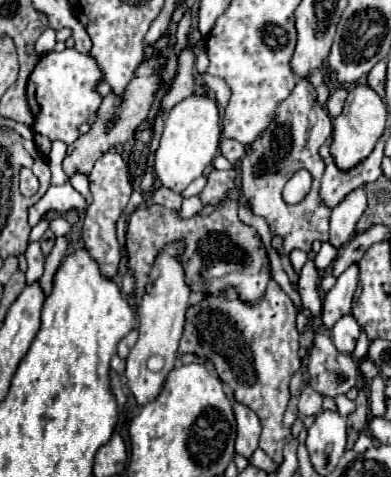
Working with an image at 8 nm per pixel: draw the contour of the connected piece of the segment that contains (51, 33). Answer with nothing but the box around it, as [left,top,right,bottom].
[36,28,56,55]

